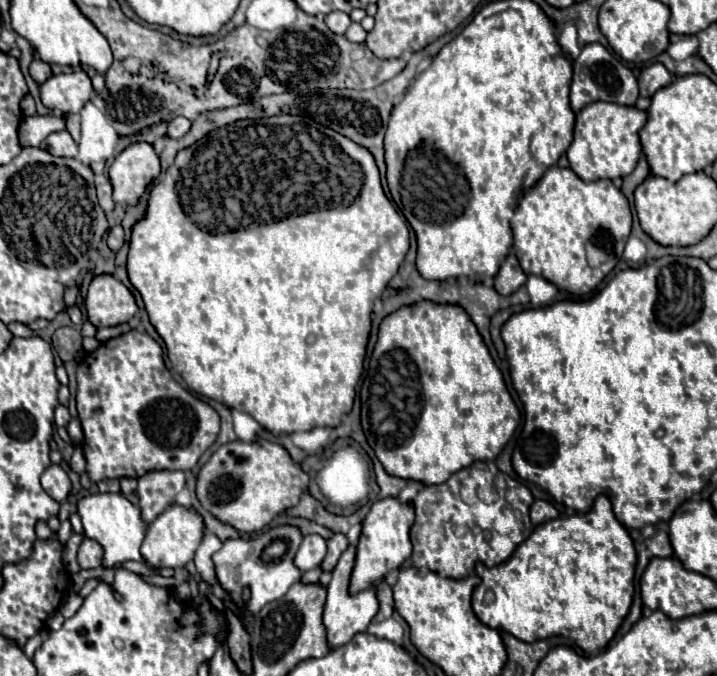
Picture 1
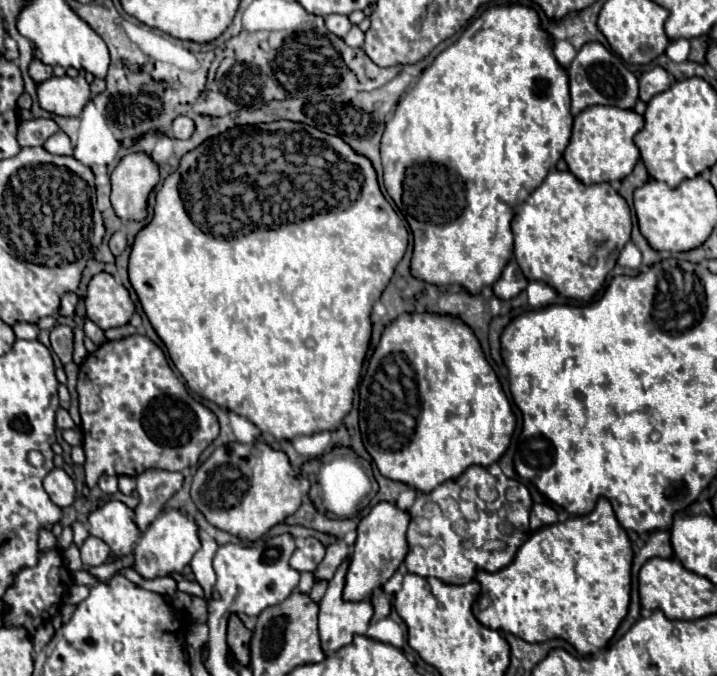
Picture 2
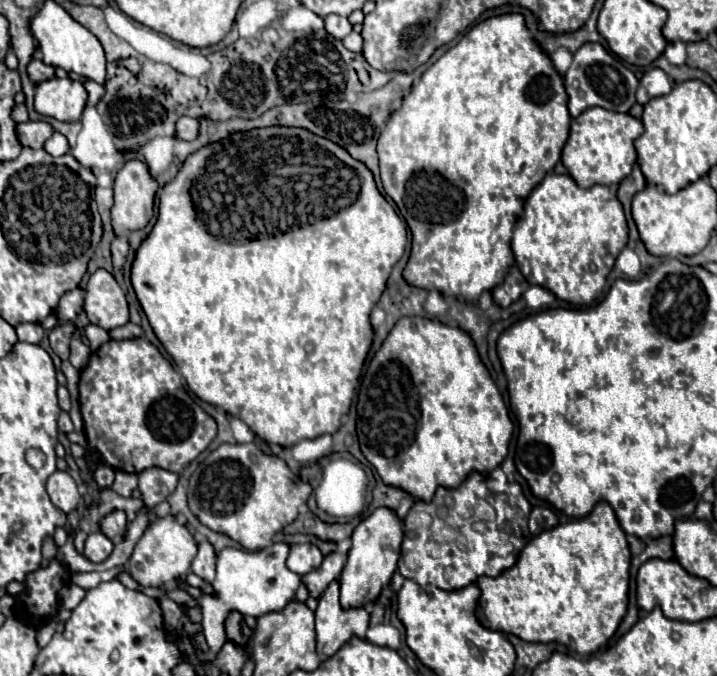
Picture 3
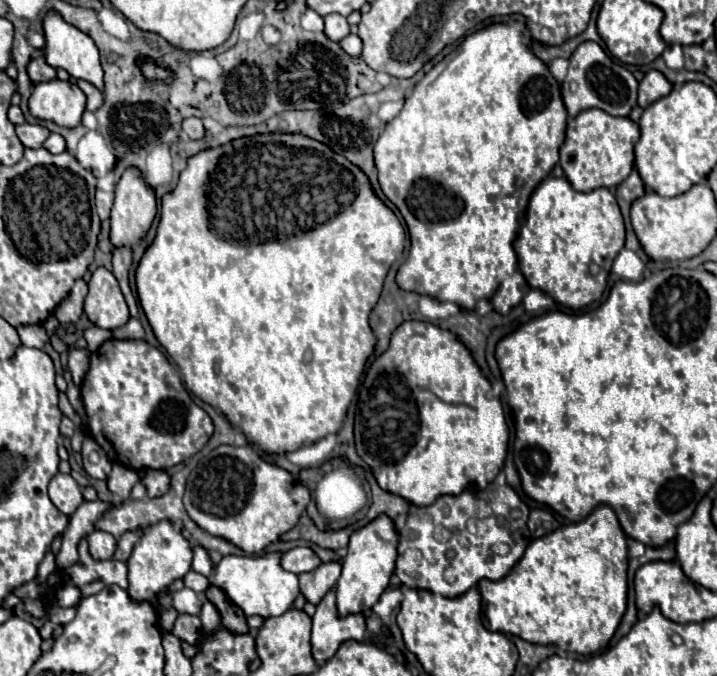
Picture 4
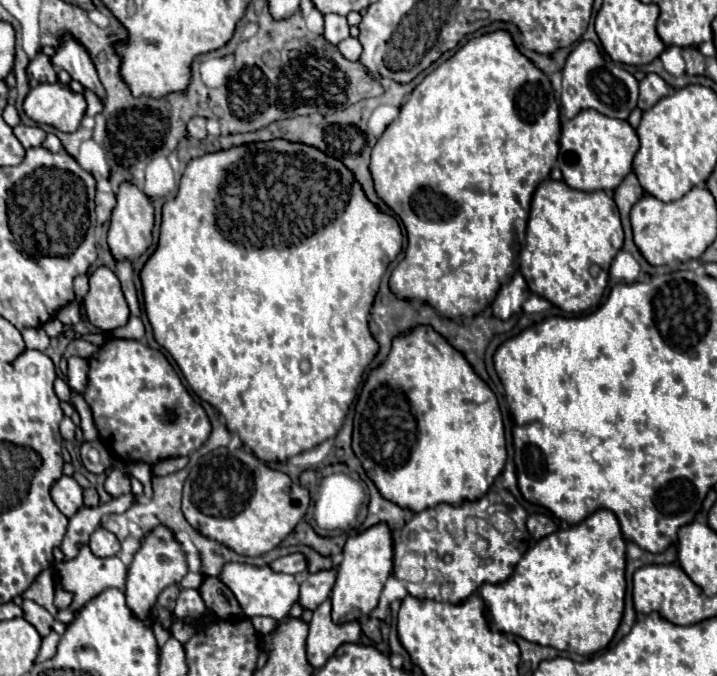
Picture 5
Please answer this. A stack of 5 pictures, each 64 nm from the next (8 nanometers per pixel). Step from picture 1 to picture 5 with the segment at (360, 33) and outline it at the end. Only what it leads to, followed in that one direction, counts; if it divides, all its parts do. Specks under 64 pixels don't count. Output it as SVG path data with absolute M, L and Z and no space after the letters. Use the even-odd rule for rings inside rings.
M346 38L338 44L338 50L348 58L348 60L358 60L360 54L362 54L362 44L358 38Z

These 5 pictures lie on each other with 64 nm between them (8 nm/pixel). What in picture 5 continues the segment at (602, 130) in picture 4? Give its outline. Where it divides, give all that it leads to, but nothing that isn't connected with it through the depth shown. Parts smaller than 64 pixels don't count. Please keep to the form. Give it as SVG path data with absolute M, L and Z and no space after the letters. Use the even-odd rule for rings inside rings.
M582 110L572 120L562 124L558 166L564 182L582 192L614 190L628 172L632 172L632 160L638 150L638 134L628 120L608 118L596 110Z

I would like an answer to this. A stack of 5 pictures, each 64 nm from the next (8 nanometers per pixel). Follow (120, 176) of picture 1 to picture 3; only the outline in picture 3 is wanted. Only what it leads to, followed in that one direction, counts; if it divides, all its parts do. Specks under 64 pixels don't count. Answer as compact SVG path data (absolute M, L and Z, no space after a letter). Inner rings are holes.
M128 160L114 180L112 224L114 232L138 230L148 224L154 214L154 194L158 190L156 178L142 160Z

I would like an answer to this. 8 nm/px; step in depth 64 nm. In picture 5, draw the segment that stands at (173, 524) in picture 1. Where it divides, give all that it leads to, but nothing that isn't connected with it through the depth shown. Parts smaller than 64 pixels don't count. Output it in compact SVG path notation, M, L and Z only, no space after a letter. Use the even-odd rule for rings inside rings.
M156 526L152 532L148 532L142 540L142 546L132 558L132 564L128 568L128 582L126 582L126 604L136 616L148 616L150 608L154 606L158 594L174 584L180 582L188 572L188 562L182 546L166 526Z

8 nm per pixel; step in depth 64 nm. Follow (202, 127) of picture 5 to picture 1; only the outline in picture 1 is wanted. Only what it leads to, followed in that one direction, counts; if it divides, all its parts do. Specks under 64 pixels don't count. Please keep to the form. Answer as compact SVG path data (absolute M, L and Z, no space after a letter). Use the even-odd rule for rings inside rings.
M178 116L178 118L174 118L170 124L168 124L168 136L170 138L182 138L188 130L190 130L190 120L188 118L184 118L184 116Z

